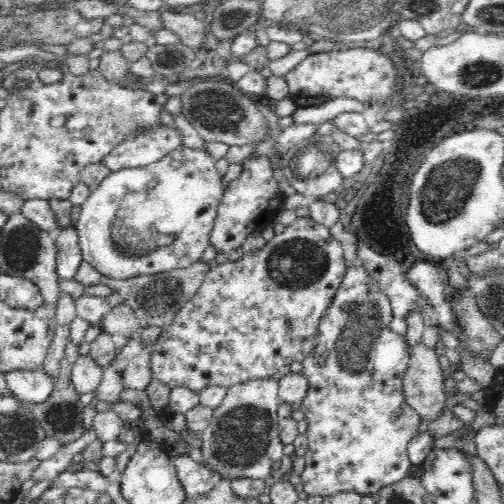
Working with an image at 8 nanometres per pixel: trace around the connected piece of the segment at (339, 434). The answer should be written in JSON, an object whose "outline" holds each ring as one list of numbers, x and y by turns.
{"outline":[[356,261,354,266,347,268,347,274,342,281,342,285,336,294,335,300,332,302,331,308,327,311,326,316,322,318,316,335,316,346,313,346,310,354,307,354,302,362,301,374,308,380,308,392,305,394,304,400,301,402,301,410,304,412,305,419,308,421,307,450,304,454,305,463,299,470,301,483,307,496,327,497,336,493,346,491,356,492,362,496,370,494,376,501,379,499,380,491,388,485,400,482,408,477,408,471,412,466,409,454,407,453,408,445,412,437,418,434,418,426,422,422,422,417,414,410,404,398,403,379,408,366,409,349,407,339,404,335,396,334,388,328,388,323,393,315,390,301,380,294,380,291,374,287,374,283,370,281,370,277,366,271,362,269,362,263]]}

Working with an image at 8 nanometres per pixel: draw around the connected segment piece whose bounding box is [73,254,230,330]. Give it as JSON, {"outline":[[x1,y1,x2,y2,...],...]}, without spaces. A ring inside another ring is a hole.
{"outline":[[218,254,214,260,208,263,199,261,184,269,172,270,168,273,162,272,154,275,141,275,135,278,117,280,101,274,86,260,82,260,73,280,79,282,85,288,95,284,105,284,113,292,121,295,124,299,124,304,132,308,143,330,148,328,148,326,158,326,161,330,164,330,169,325,173,315,180,310,180,307,184,306,184,303,188,302,196,294,202,284,201,282,204,281,205,275,212,268,229,261,228,255]]}

